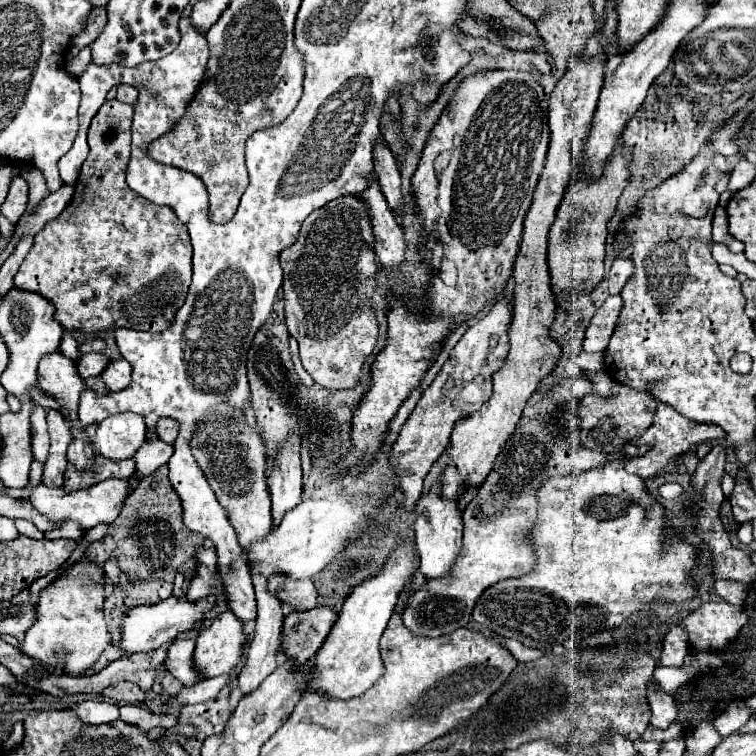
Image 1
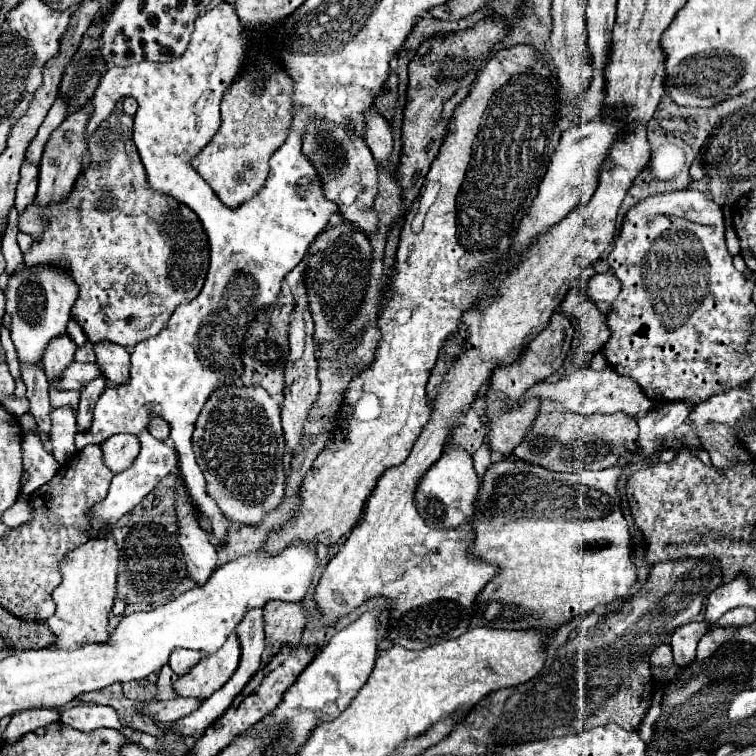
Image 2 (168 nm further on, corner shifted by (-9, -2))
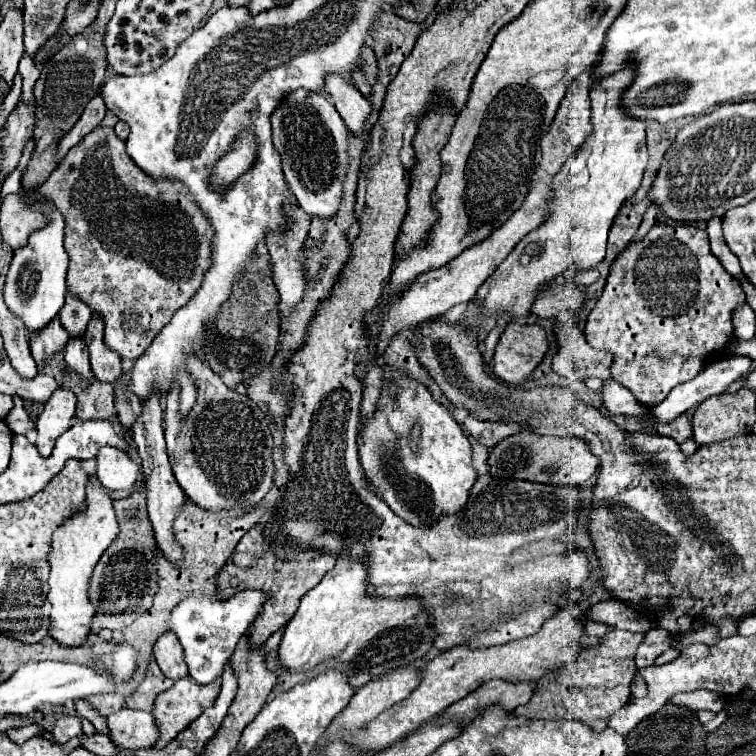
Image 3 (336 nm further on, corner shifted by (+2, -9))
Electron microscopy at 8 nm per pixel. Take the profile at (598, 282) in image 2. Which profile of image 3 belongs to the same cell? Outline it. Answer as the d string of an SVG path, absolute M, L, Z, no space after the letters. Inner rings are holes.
M574 284L554 286L552 290L540 292L532 302L532 314L538 318L554 318L562 310L576 310L584 304L584 294Z

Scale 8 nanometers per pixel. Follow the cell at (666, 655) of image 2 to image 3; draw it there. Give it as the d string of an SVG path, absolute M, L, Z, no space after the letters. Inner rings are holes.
M660 628L648 630L640 648L638 648L638 654L636 654L636 666L638 668L652 666L654 660L662 652L666 652L670 646L672 646L672 636L666 630L660 630Z

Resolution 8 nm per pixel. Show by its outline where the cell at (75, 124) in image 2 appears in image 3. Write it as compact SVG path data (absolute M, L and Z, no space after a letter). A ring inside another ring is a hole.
M98 94L98 96L94 96L94 98L88 102L86 110L82 112L82 116L80 116L80 120L74 124L74 128L62 138L62 142L60 142L60 146L58 146L58 160L62 160L64 154L66 154L74 144L78 144L90 130L94 130L94 128L102 122L104 114L106 114L106 104L104 104L102 96Z

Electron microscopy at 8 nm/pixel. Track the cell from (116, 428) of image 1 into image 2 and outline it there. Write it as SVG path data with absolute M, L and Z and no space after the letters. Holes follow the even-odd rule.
M117 433L101 443L103 459L113 473L131 467L133 459L139 455L139 437L133 433Z

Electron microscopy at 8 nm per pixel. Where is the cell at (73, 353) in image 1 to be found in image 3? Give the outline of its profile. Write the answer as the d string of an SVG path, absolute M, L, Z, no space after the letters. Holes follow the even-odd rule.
M68 292L66 304L62 306L58 316L70 336L80 336L80 334L84 334L90 318L92 318L92 310L88 304L84 304L80 298L76 298Z

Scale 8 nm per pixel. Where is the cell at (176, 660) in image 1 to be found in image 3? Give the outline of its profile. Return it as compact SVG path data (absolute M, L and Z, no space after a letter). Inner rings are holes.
M164 632L156 640L154 658L156 658L160 670L164 672L164 676L168 676L172 680L180 680L180 678L188 676L188 668L186 668L186 662L184 662L184 650L180 648L176 634Z

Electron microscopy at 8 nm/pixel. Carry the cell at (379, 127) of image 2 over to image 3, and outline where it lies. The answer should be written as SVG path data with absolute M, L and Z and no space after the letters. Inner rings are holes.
M328 74L328 78L324 78L324 84L326 84L326 94L334 100L334 106L340 112L342 120L346 122L348 130L352 134L362 132L362 126L368 114L372 112L368 98L360 94L360 90L354 86L352 80L340 74Z

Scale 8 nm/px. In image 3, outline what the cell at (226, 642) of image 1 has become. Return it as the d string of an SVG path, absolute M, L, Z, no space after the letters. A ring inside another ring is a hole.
M178 680L170 690L160 694L154 704L154 718L160 732L158 742L152 746L154 750L162 750L178 736L184 728L188 728L206 708L216 702L220 684L198 686L194 680Z

